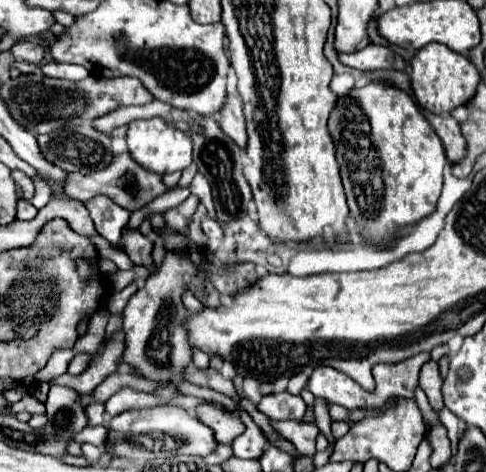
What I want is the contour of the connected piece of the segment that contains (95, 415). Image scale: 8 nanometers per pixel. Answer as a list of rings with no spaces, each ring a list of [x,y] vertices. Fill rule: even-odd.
[[[94,402],[94,404],[86,406],[86,418],[88,418],[88,426],[104,424],[104,404]]]

